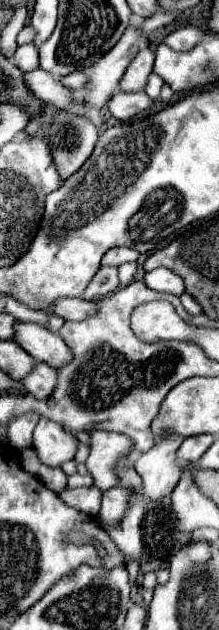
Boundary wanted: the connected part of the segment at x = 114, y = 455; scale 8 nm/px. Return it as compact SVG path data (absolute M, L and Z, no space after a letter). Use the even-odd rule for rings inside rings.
M93 431L91 433L91 453L85 461L89 473L95 479L95 485L101 491L119 485L117 467L131 463L131 453L135 445L123 433L111 431Z

